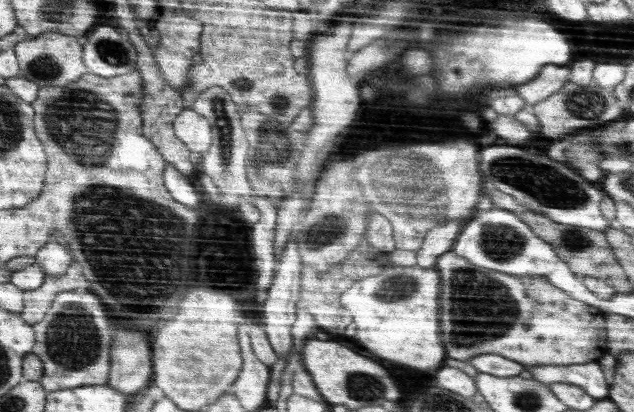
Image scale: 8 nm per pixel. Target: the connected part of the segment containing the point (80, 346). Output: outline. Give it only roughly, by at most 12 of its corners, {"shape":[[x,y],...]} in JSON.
{"shape":[[92,292],[34,324],[48,395],[109,381],[114,324]]}

